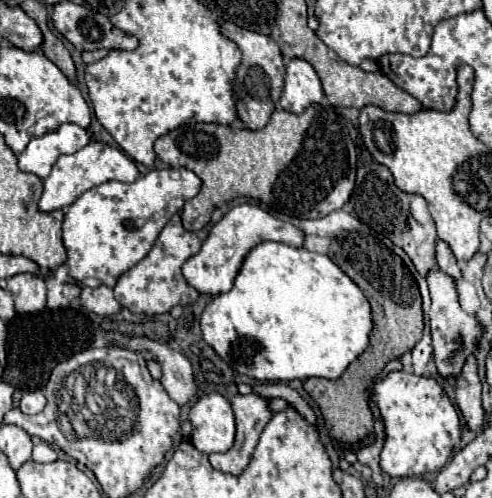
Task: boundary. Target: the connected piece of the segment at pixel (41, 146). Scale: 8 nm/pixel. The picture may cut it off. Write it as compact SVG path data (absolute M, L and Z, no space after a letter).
M62 123L56 131L46 131L42 137L32 137L24 153L18 155L20 171L28 171L46 179L52 165L64 153L76 153L88 145L90 135L76 123Z

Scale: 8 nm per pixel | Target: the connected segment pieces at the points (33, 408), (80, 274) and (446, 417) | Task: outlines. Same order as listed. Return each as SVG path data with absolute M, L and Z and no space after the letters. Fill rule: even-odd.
M32 391L32 393L24 393L22 401L20 401L20 409L26 415L36 415L44 409L46 405L46 397L40 391Z
M152 169L150 173L146 173L144 177L136 179L134 183L120 183L120 181L106 181L98 187L88 189L82 197L78 197L70 209L64 215L64 225L62 225L62 237L64 237L64 247L68 251L68 269L70 275L86 287L100 287L100 285L108 285L114 287L116 279L132 269L152 247L152 243L156 241L158 233L162 231L162 227L170 221L170 217L174 213L178 213L182 209L182 205L196 197L198 191L202 187L200 177L190 171L190 169Z
M392 371L372 385L370 399L378 407L386 427L380 453L380 469L384 473L390 477L414 477L440 471L446 465L452 457L452 449L460 441L462 429L454 405L434 379Z

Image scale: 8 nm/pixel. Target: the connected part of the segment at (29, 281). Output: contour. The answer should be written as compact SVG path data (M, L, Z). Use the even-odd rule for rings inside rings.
M18 273L8 279L8 289L14 295L16 311L38 313L46 307L46 281L34 273Z

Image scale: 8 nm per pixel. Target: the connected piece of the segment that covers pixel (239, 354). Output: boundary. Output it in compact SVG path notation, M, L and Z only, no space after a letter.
M268 241L256 245L248 253L234 287L206 305L200 317L200 327L202 339L222 361L242 375L260 381L306 381L310 377L338 379L346 367L366 351L372 331L372 313L360 287L334 265L330 257Z

